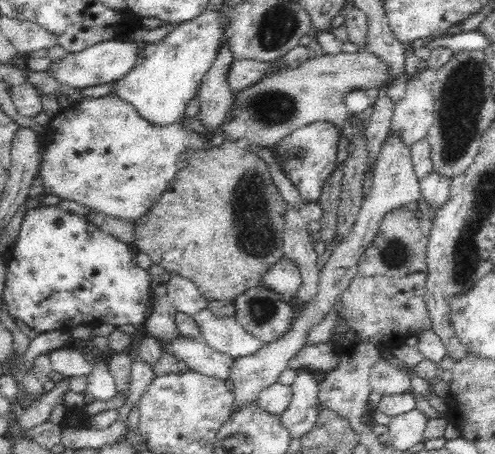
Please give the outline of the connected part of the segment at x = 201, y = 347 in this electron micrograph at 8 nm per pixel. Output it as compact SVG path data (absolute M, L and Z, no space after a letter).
M179 336L170 342L160 342L160 346L184 361L191 370L223 381L228 378L233 365L233 357L211 349L202 336L197 339Z

